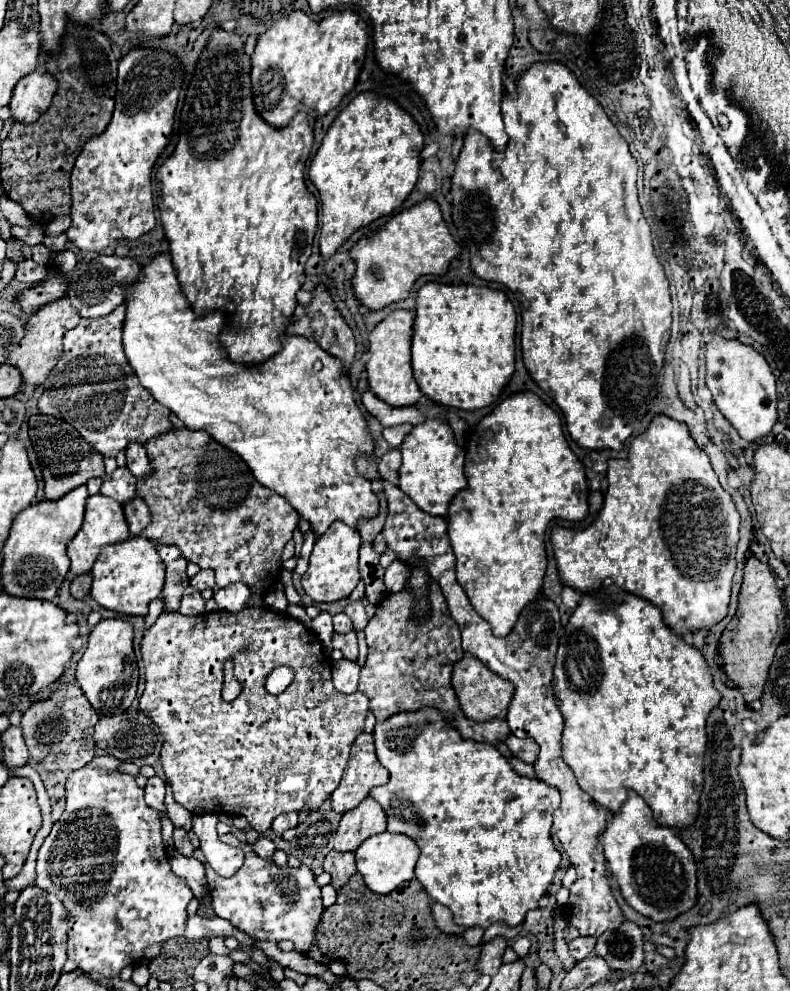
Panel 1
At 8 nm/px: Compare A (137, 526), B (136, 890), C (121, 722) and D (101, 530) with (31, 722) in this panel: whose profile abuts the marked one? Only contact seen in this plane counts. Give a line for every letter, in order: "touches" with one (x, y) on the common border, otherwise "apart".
A: apart
B: touches (64, 789)
C: touches (93, 732)
D: apart

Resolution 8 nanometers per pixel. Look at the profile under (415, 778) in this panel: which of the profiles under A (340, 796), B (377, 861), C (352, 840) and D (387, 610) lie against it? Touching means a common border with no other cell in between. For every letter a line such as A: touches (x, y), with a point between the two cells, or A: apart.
A: touches (380, 763)
B: touches (415, 842)
C: touches (381, 808)
D: touches (446, 715)

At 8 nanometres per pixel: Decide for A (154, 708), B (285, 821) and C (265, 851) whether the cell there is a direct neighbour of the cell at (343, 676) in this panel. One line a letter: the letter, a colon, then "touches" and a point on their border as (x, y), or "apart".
A: touches (335, 687)
B: apart
C: apart

